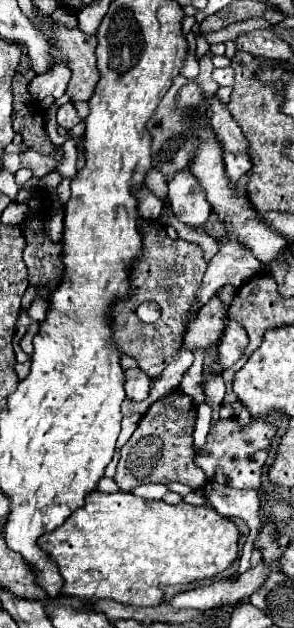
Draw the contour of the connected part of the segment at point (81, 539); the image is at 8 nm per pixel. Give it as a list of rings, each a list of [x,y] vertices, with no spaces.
[[[99,490],[91,492],[87,504],[69,516],[65,524],[53,532],[47,532],[41,538],[41,548],[57,562],[63,576],[63,594],[81,600],[99,600],[109,598],[125,606],[159,606],[163,592],[159,586],[189,584],[205,578],[213,578],[219,572],[227,570],[237,558],[239,530],[237,526],[221,516],[215,508],[209,506],[191,506],[179,502],[177,506],[165,504],[163,500],[145,500],[129,492],[103,494]]]

